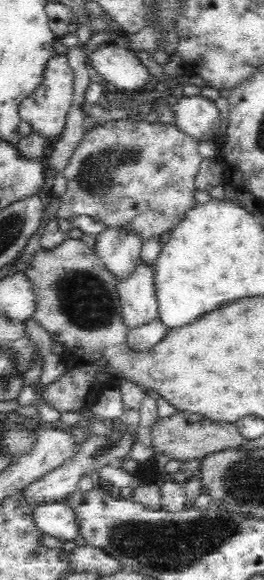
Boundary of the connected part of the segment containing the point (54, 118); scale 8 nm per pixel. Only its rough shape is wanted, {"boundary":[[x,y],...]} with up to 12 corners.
{"boundary":[[54,54],[44,81],[19,105],[21,121],[49,143],[73,102],[67,55]]}

